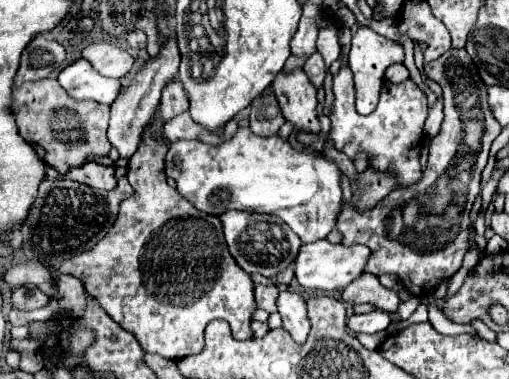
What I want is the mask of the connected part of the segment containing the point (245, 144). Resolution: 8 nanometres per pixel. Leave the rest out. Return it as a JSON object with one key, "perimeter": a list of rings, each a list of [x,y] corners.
{"perimeter":[[[238,126],[236,134],[220,144],[208,146],[198,140],[178,140],[170,146],[166,154],[166,176],[176,182],[176,190],[184,196],[192,206],[212,216],[220,216],[226,210],[244,210],[244,212],[260,212],[280,216],[298,236],[306,242],[326,240],[326,236],[336,228],[336,220],[342,208],[342,184],[340,184],[340,168],[334,160],[326,156],[314,156],[308,152],[296,150],[288,140],[280,140],[274,136],[256,136],[250,128]]]}

